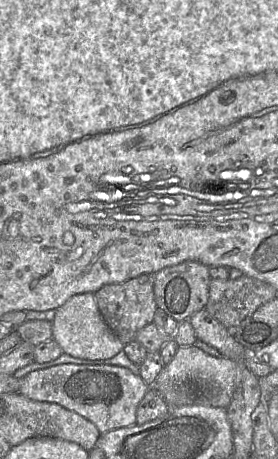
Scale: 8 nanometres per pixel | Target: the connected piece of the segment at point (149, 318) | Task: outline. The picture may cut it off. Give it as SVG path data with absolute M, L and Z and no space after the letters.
M149 274L123 283L105 285L94 295L105 323L125 345L135 339L139 330L153 322L158 309L154 295L154 276Z

